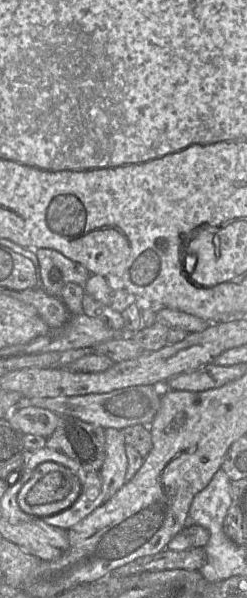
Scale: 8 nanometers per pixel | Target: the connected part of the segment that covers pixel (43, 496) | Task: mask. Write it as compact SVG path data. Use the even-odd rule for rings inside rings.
M51 472L34 484L28 492L26 500L31 506L42 505L64 499L71 490L70 480L60 472Z

